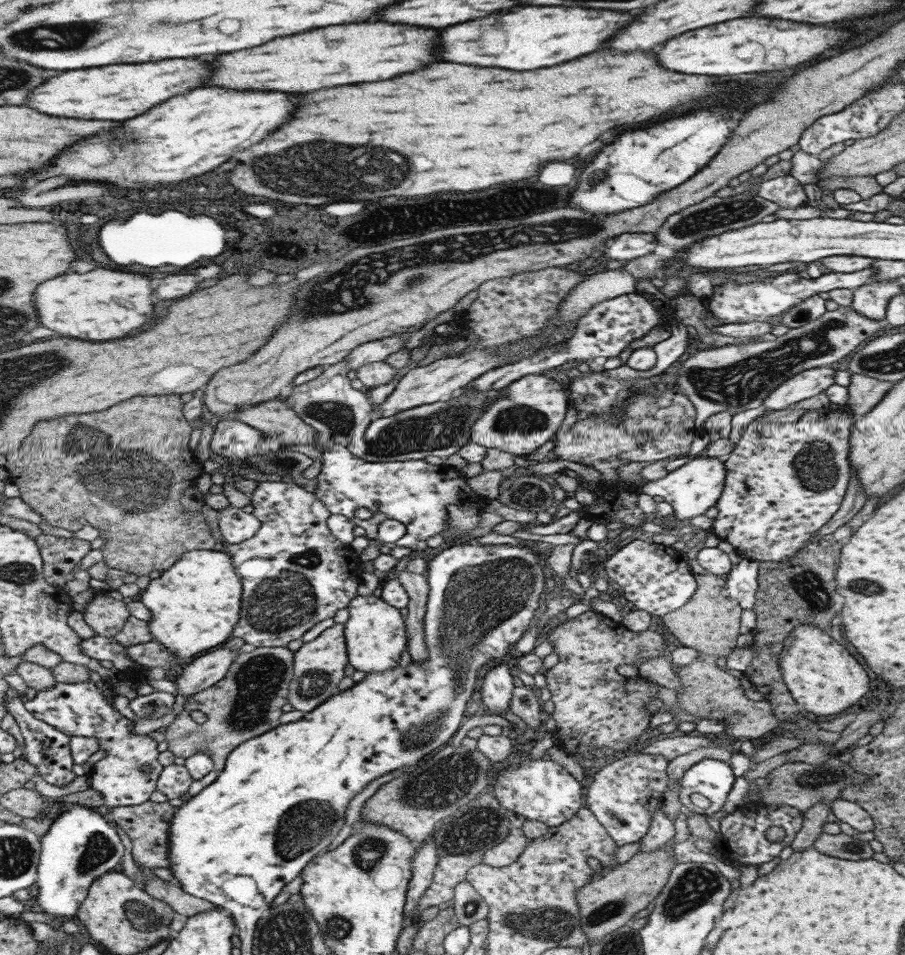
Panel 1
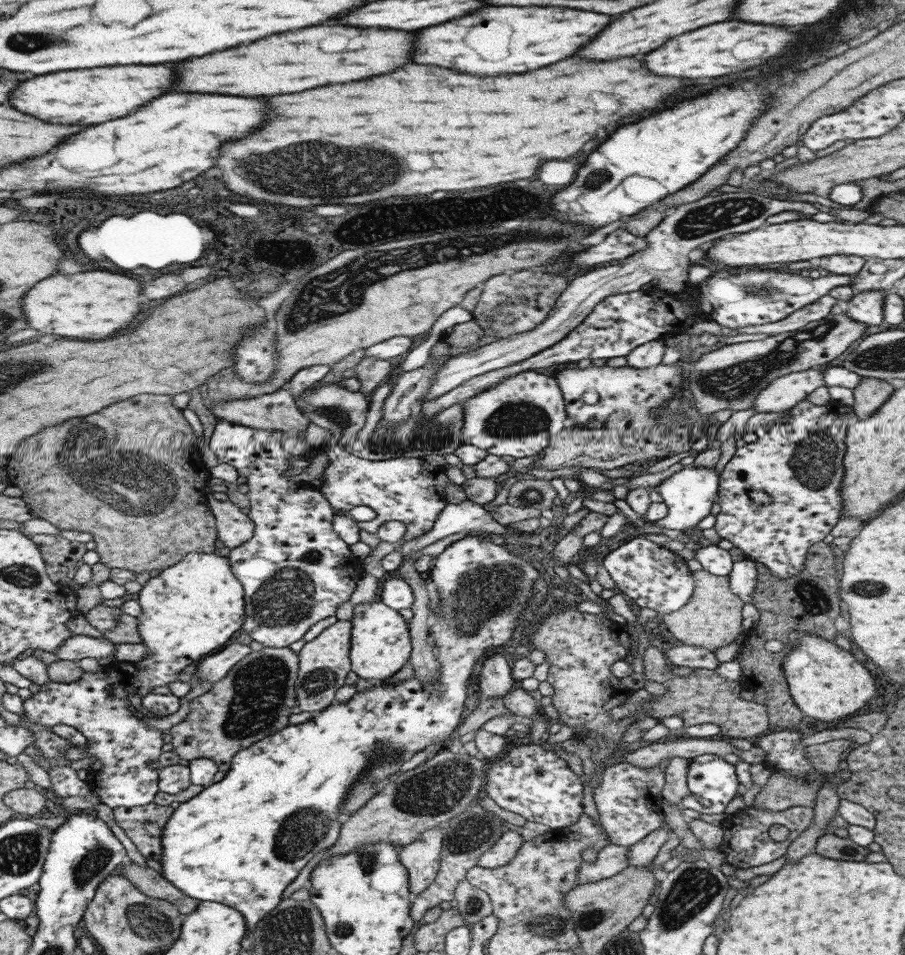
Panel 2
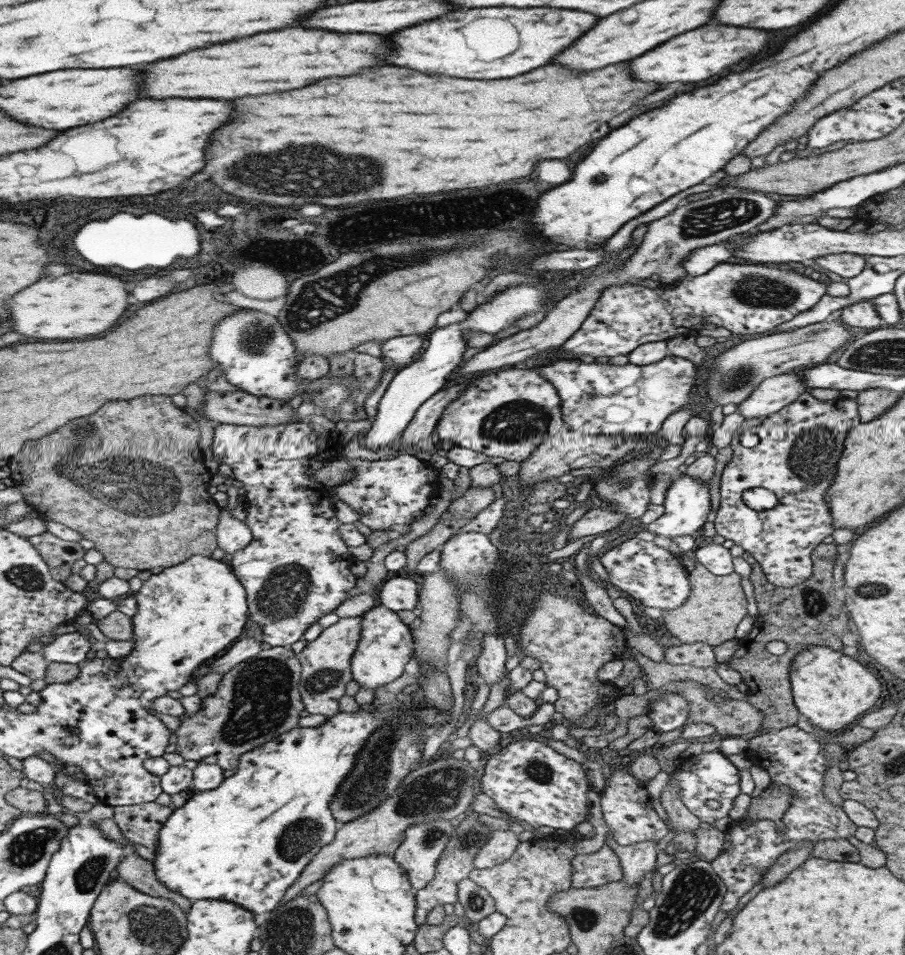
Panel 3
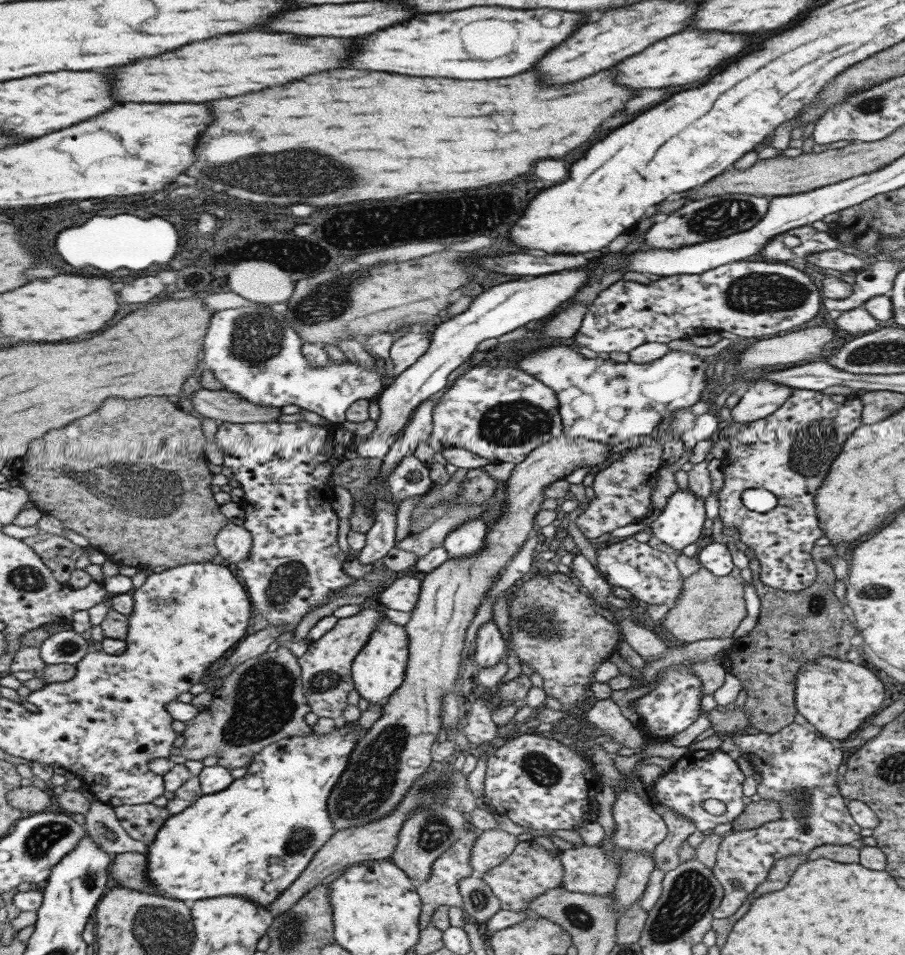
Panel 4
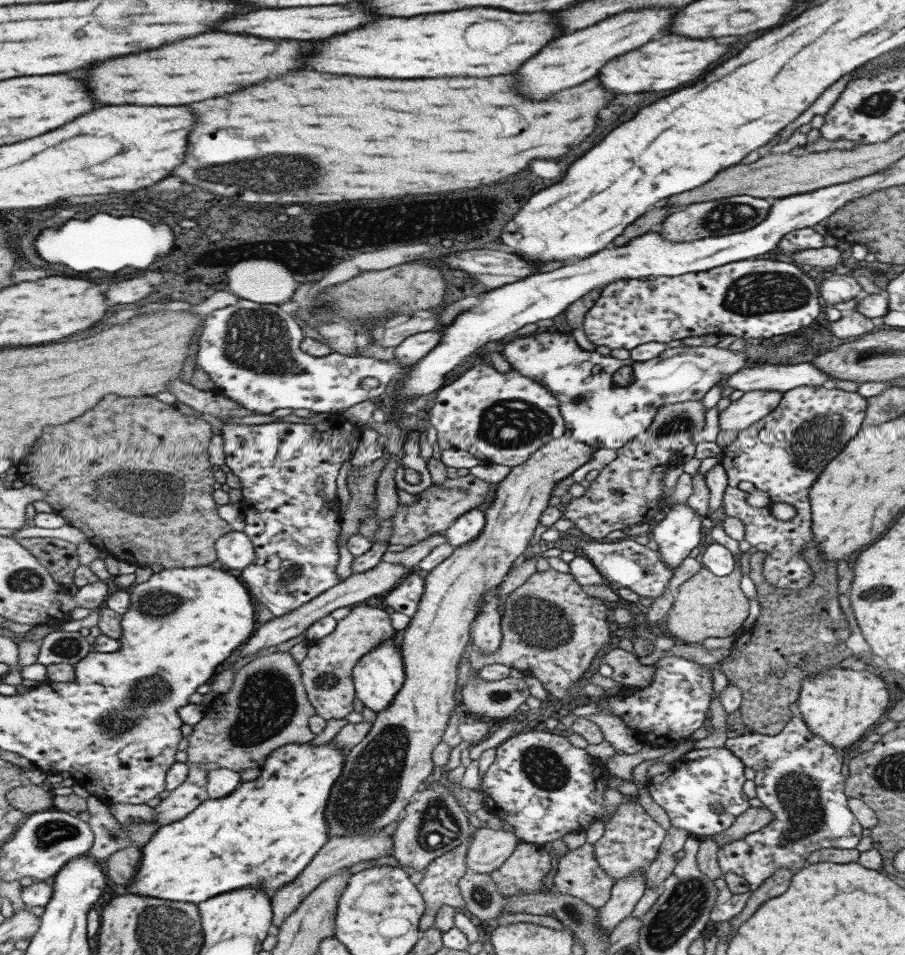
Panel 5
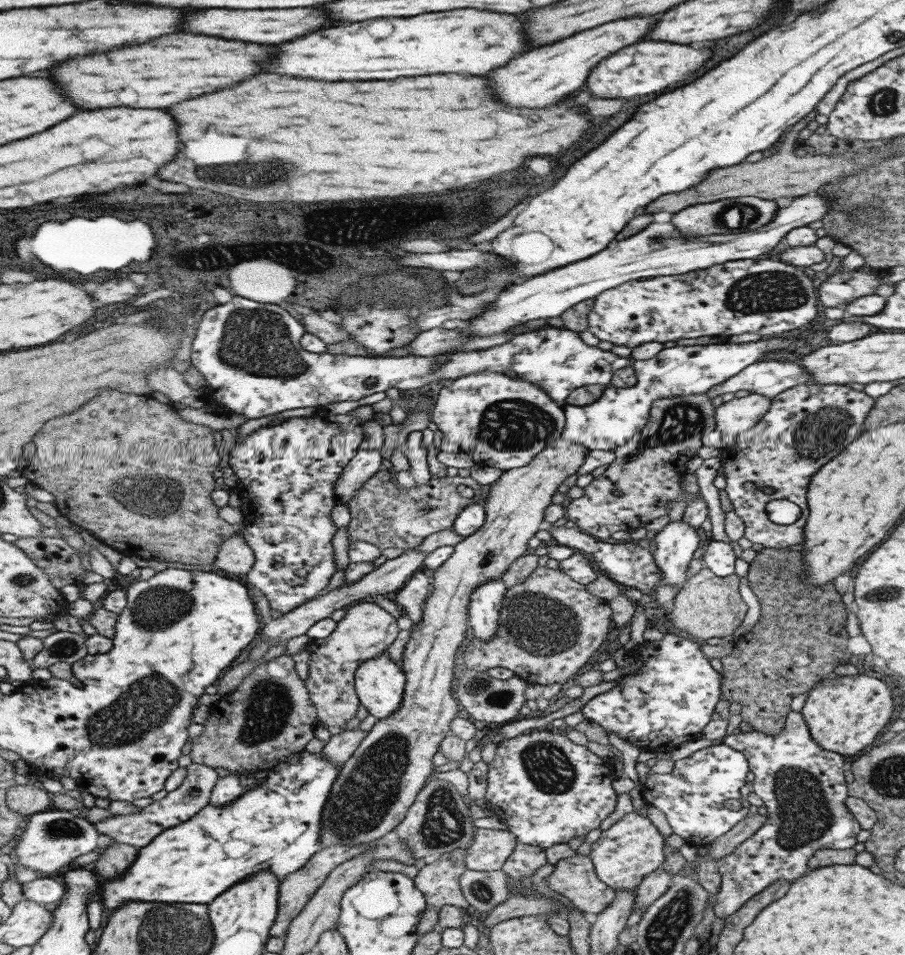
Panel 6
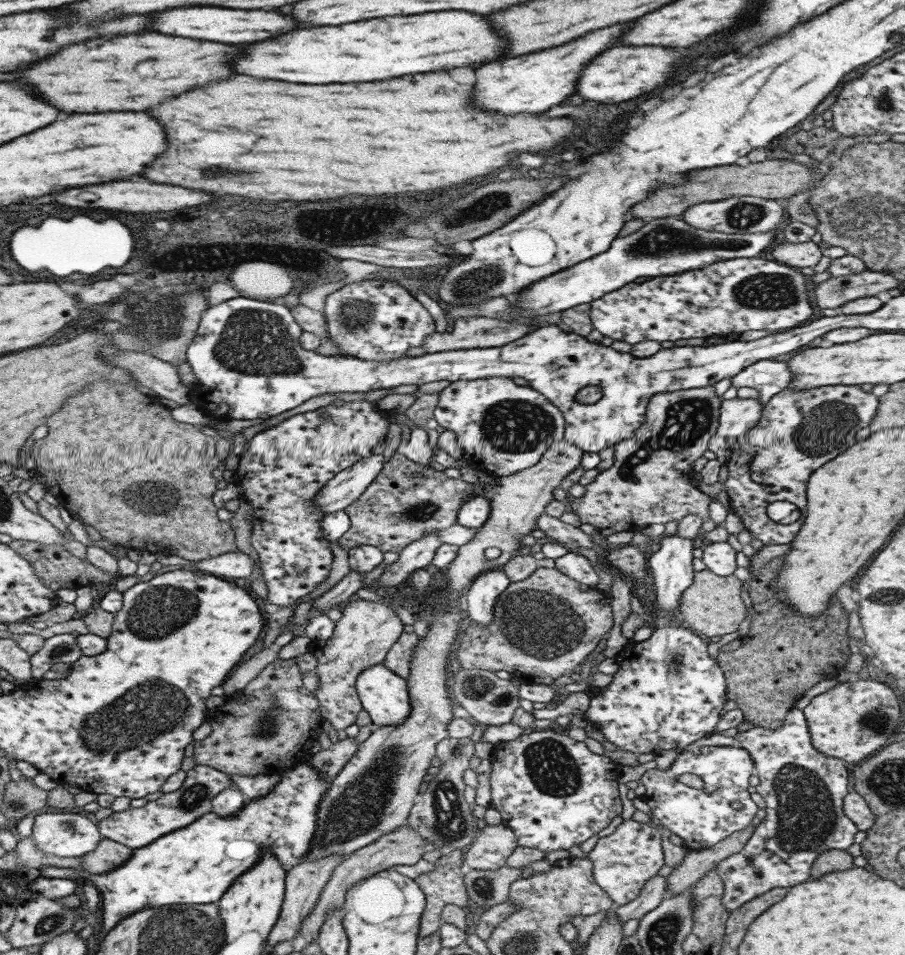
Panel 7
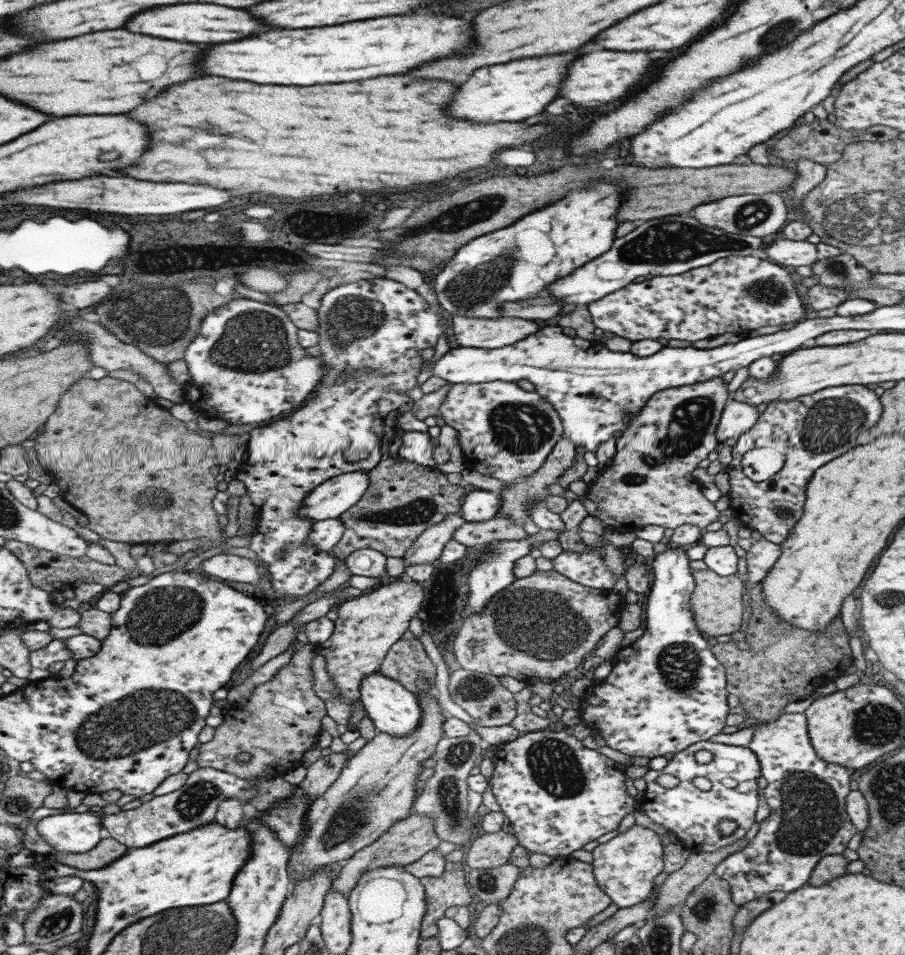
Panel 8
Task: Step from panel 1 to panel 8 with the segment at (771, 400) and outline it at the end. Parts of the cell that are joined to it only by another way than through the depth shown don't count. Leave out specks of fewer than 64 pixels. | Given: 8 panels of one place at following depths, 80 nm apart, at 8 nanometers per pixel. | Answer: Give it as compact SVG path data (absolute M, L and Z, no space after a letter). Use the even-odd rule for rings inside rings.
M729 398L722 408L720 419L714 432L716 440L737 439L739 435L747 432L755 424L757 417L756 407Z

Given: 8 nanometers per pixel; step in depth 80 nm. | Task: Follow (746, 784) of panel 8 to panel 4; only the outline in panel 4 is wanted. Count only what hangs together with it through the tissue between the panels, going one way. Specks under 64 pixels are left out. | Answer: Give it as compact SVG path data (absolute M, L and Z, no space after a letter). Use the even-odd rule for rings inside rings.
M717 748L685 753L673 762L671 769L663 773L652 786L653 793L656 793L658 802L662 807L669 807L674 813L689 819L689 822L693 822L696 831L707 833L719 824L732 823L732 820L742 813L745 806L741 801L743 781L744 776L739 771L734 756ZM707 798L715 798L715 800L723 802L725 805L724 815L707 813L701 807Z

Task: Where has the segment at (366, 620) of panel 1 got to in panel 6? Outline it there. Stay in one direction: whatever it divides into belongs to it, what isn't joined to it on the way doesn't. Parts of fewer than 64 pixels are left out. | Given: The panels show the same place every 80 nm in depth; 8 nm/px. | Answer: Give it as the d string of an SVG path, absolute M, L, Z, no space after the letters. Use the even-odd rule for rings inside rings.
M386 652L363 661L354 672L357 699L376 719L384 719L399 708L404 685L402 668Z

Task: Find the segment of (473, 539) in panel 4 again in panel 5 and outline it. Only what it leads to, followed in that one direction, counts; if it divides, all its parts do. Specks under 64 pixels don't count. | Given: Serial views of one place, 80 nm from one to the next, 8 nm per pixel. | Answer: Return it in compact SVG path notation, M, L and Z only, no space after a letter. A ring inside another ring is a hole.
M476 508L459 515L444 531L446 544L453 547L461 547L479 536L484 525L484 512Z

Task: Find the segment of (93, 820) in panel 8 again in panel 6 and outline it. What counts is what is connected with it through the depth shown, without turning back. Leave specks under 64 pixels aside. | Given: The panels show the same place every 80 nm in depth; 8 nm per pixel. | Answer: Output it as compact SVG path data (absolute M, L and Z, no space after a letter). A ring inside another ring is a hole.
M48 809L28 815L25 830L20 834L19 841L13 846L15 856L20 864L36 872L39 877L55 877L59 868L68 866L70 862L93 850L97 844L99 834L95 831L94 824L90 824L81 813Z

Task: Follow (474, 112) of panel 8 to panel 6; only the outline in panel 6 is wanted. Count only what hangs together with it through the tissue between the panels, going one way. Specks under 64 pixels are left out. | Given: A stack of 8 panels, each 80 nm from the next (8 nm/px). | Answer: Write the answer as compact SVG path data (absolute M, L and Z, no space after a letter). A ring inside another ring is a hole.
M633 16L633 18L599 24L597 28L589 28L587 32L577 32L555 44L529 50L523 56L517 56L515 60L511 60L511 64L497 68L487 78L495 88L497 100L501 100L503 104L525 106L525 108L545 108L561 100L565 94L583 86L589 76L589 70L601 58L643 40L643 36L649 32L653 24L655 24L655 16Z

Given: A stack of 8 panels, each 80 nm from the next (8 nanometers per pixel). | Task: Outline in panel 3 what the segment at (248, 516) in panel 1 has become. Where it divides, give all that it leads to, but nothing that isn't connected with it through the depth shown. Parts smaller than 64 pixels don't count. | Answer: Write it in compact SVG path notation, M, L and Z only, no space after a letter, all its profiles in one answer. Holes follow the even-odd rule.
M229 493L226 503L219 507L219 516L216 526L216 547L223 553L233 556L237 550L245 548L251 540L250 528L243 522L234 518L229 512L238 500L237 493Z

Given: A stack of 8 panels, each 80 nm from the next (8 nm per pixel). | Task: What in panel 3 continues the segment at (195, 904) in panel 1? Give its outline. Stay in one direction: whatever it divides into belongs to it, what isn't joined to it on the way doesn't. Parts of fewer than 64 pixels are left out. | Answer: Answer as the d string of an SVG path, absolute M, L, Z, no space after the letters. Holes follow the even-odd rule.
M127 852L117 864L116 870L117 880L127 883L135 890L149 896L170 900L179 906L184 913L189 910L192 901L184 899L179 893L174 893L163 883L160 883L154 875L151 861L145 860L132 852Z

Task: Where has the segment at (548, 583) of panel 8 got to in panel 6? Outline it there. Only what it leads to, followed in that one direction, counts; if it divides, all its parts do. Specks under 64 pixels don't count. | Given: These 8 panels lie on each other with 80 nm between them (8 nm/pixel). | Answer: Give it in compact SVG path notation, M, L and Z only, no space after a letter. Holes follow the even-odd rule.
M536 567L521 584L506 589L501 599L495 636L490 640L473 638L463 650L463 662L467 669L481 673L494 666L507 668L517 678L538 685L570 683L571 677L587 664L593 652L605 640L611 614L608 602L591 596L585 585L574 582L559 569Z

